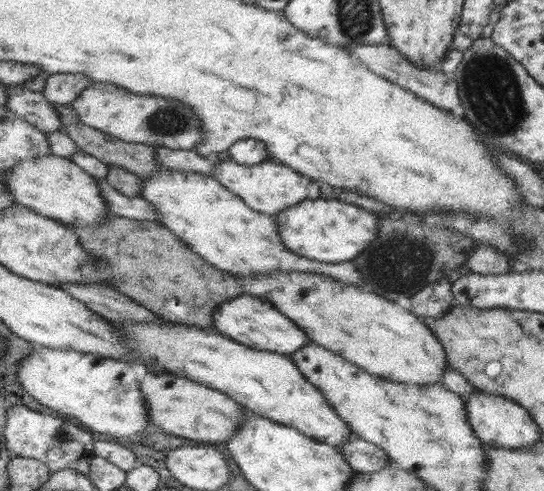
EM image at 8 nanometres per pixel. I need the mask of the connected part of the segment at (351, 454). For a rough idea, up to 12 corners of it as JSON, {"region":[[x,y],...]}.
{"region":[[353,433],[339,451],[355,472],[395,465],[381,447]]}

